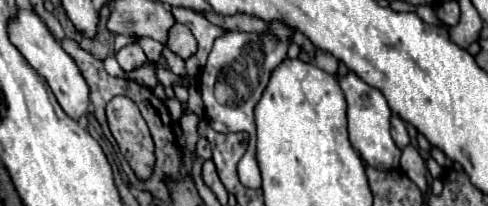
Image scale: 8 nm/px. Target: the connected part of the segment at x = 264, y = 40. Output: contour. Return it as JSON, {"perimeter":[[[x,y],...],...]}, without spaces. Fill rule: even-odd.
{"perimeter":[[[282,19],[268,21],[268,29],[262,33],[246,31],[226,31],[214,41],[214,47],[208,55],[208,63],[200,75],[202,99],[206,105],[206,119],[214,131],[220,133],[238,133],[244,131],[250,135],[250,145],[244,157],[238,163],[240,183],[248,189],[260,189],[262,177],[256,161],[256,125],[254,125],[254,105],[260,101],[264,85],[272,69],[286,59],[290,39],[294,29]]]}

